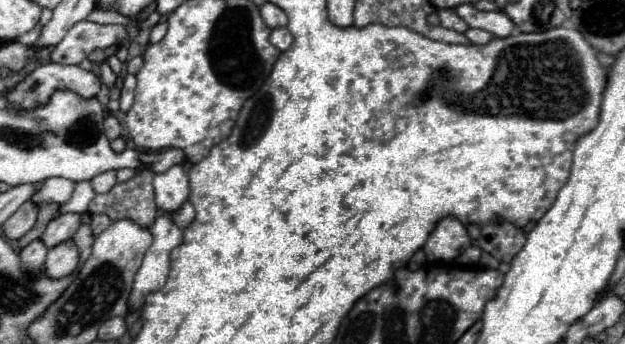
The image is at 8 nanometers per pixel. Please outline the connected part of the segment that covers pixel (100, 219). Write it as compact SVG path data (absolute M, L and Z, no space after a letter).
M93 214L91 216L91 228L93 228L93 236L99 236L107 226L111 224L111 220L107 218L107 214Z

